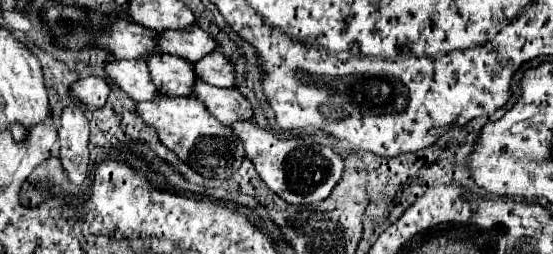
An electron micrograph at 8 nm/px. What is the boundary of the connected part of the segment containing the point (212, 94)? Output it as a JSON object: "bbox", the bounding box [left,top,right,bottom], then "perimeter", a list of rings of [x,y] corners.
{"bbox":[193,79,253,125],"perimeter":[[[197,79],[193,91],[195,91],[193,95],[205,103],[207,111],[223,125],[231,125],[235,121],[247,121],[253,115],[251,103],[235,87],[221,89]]]}

